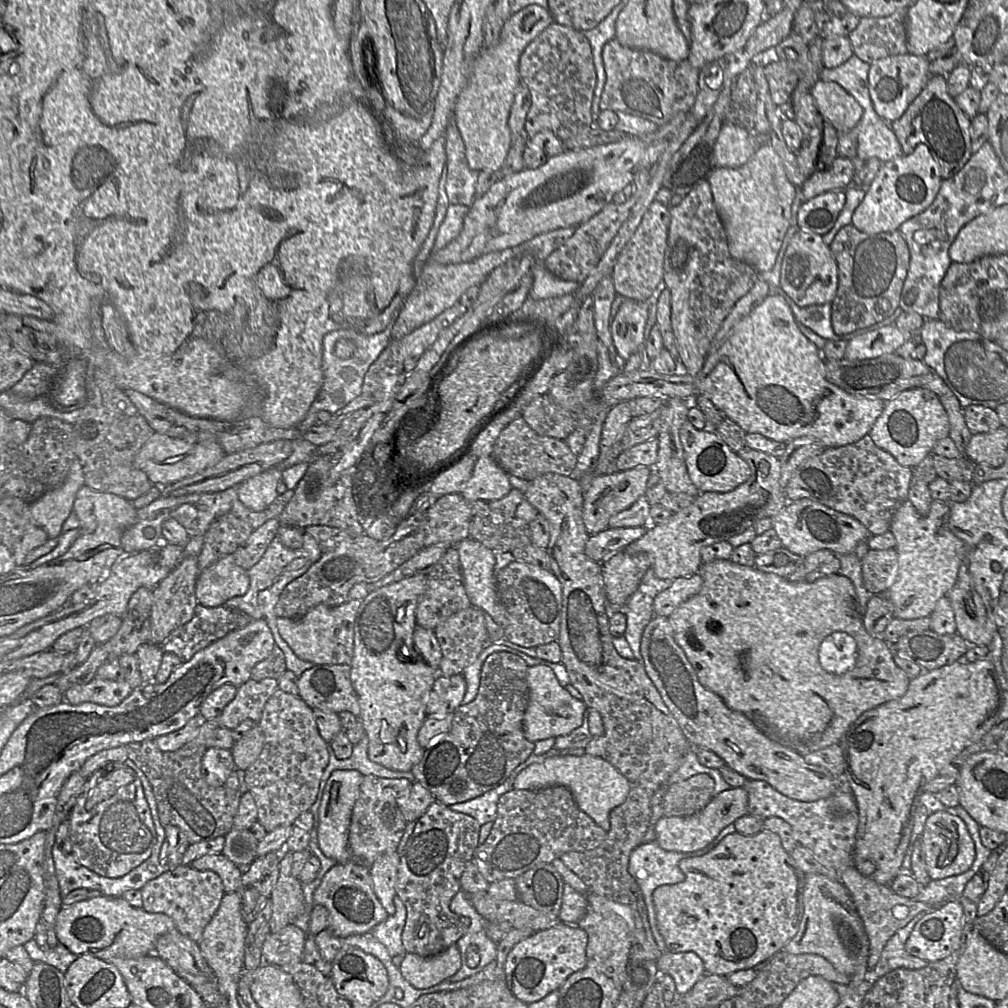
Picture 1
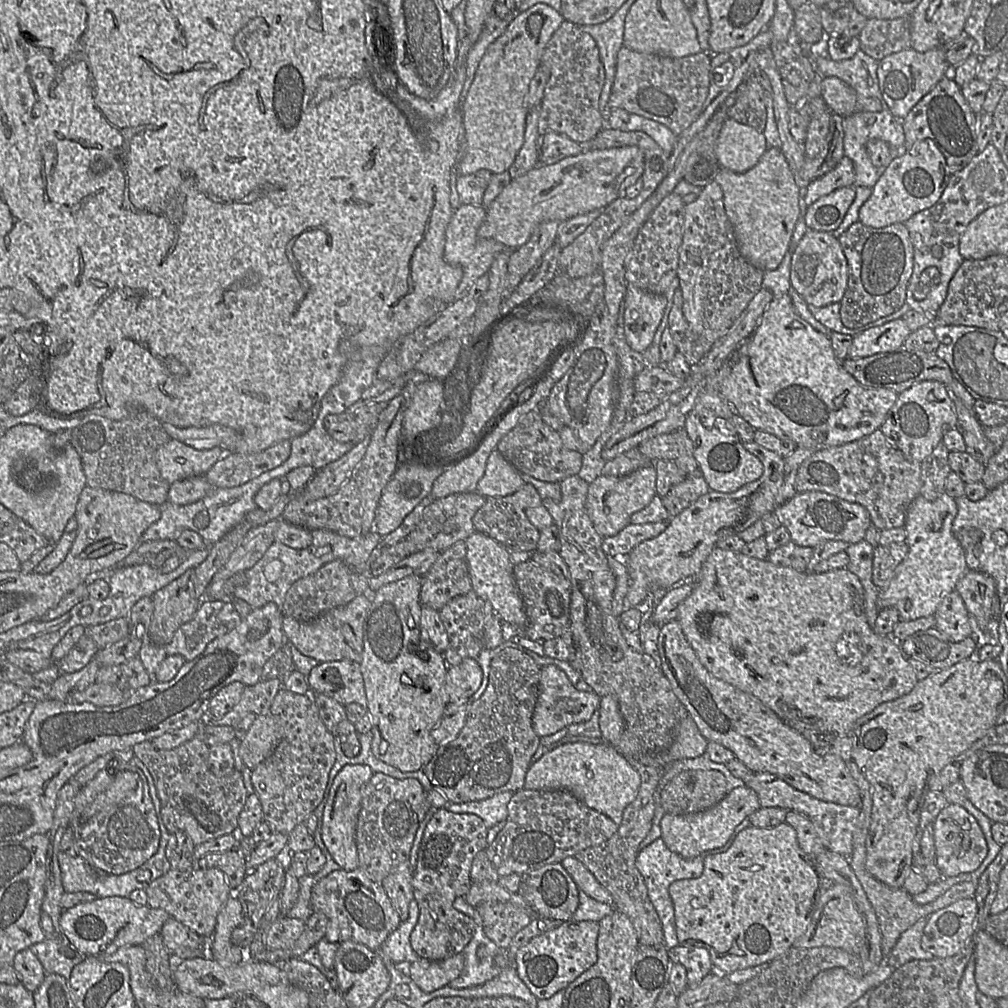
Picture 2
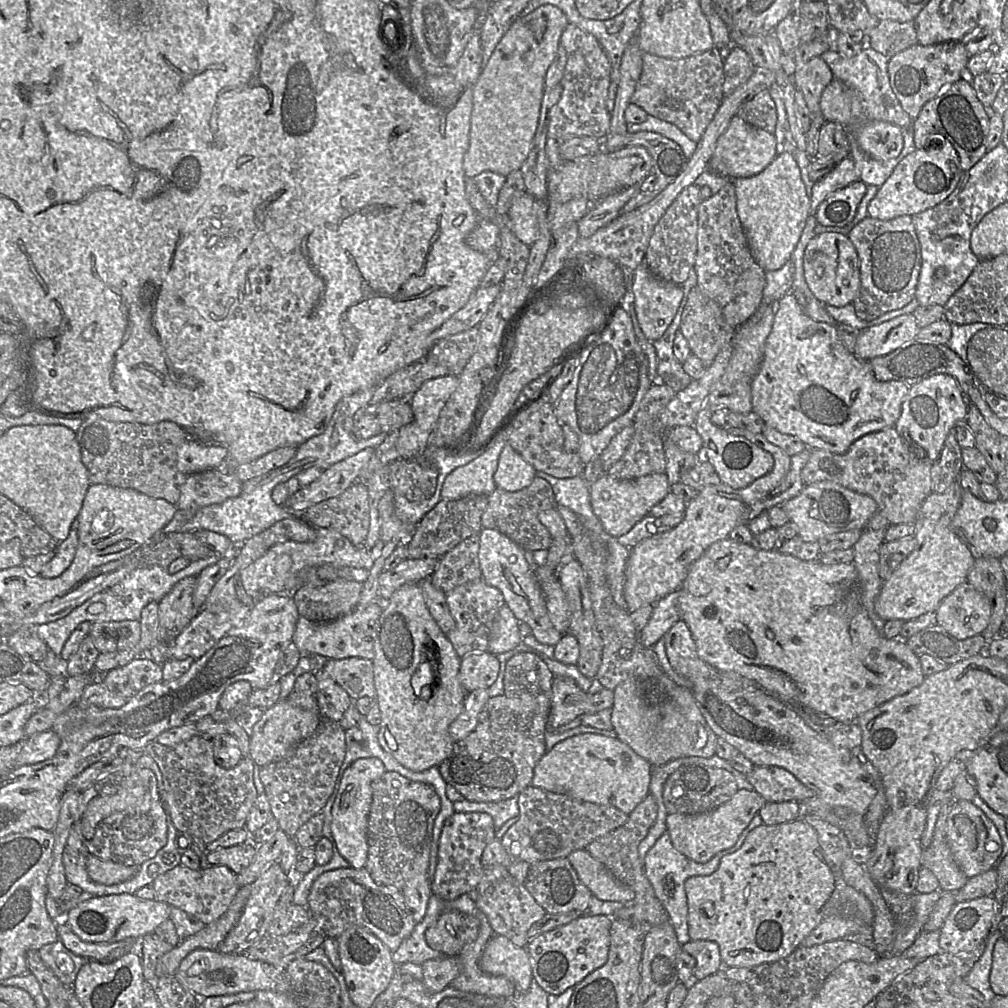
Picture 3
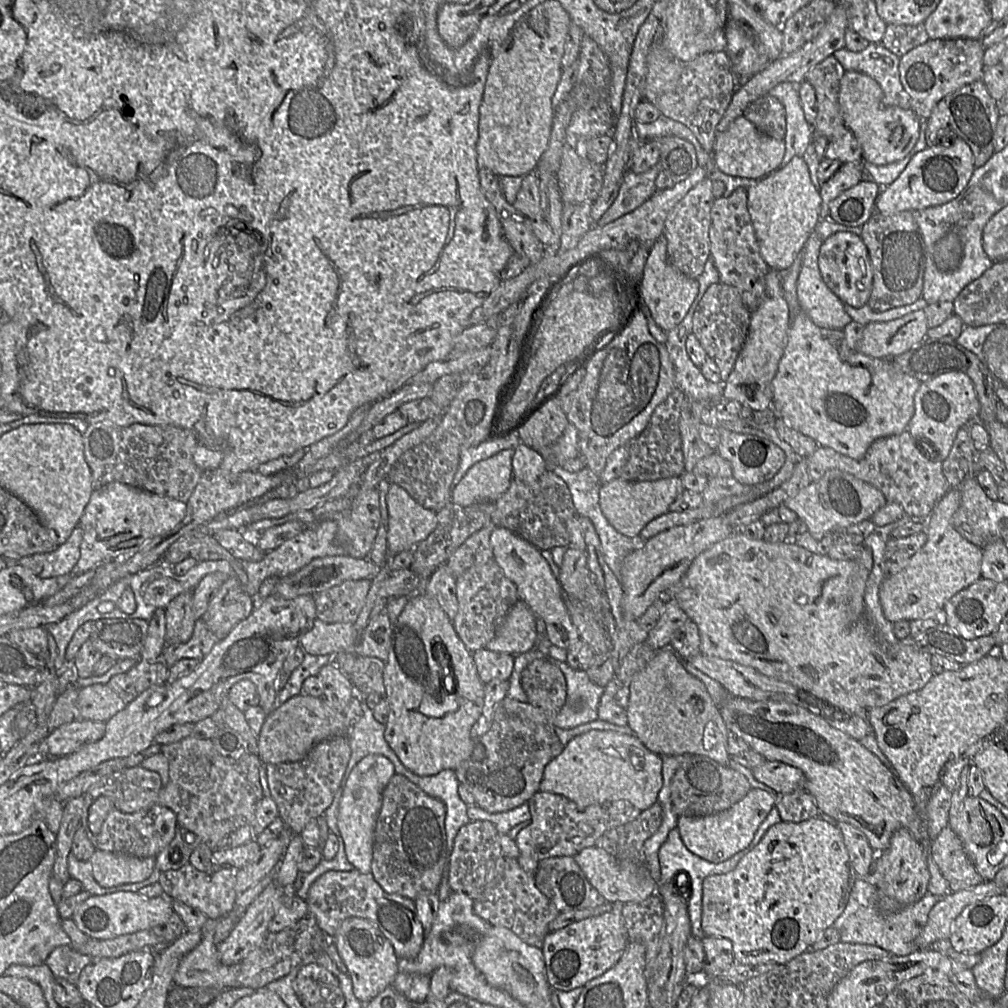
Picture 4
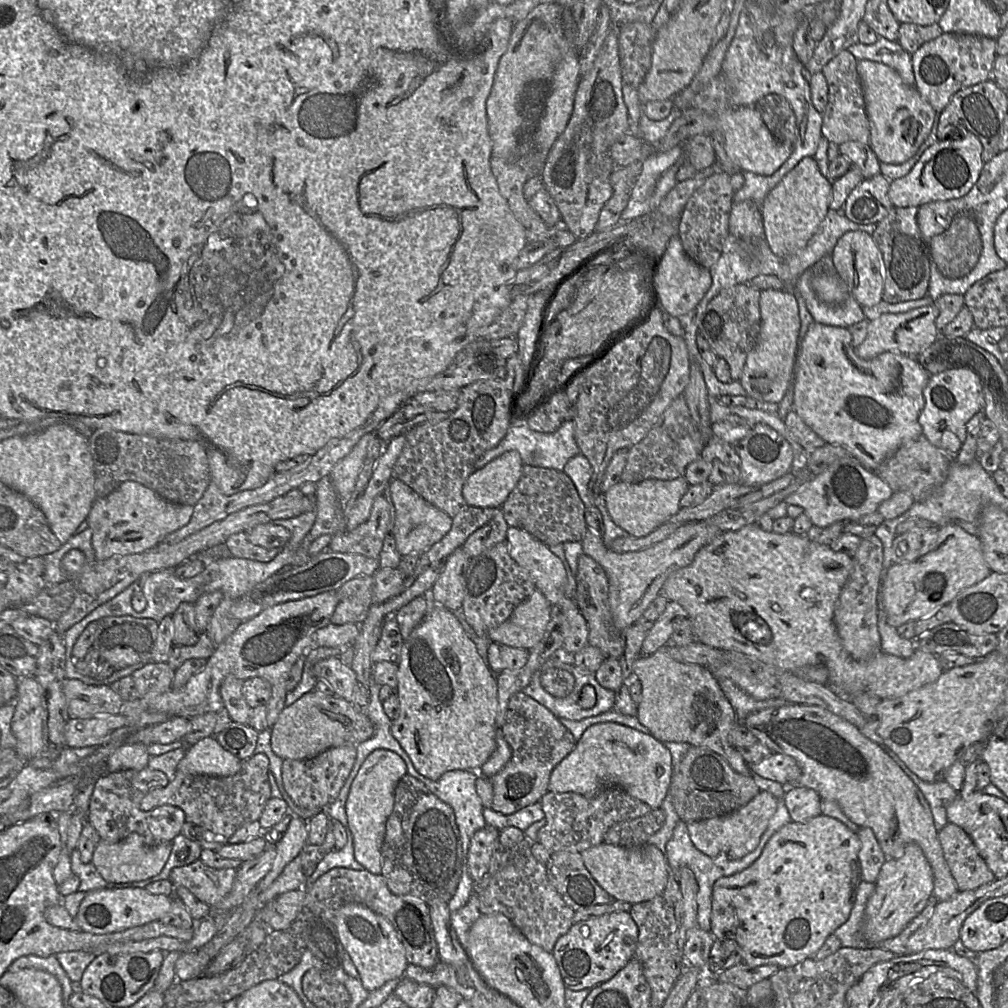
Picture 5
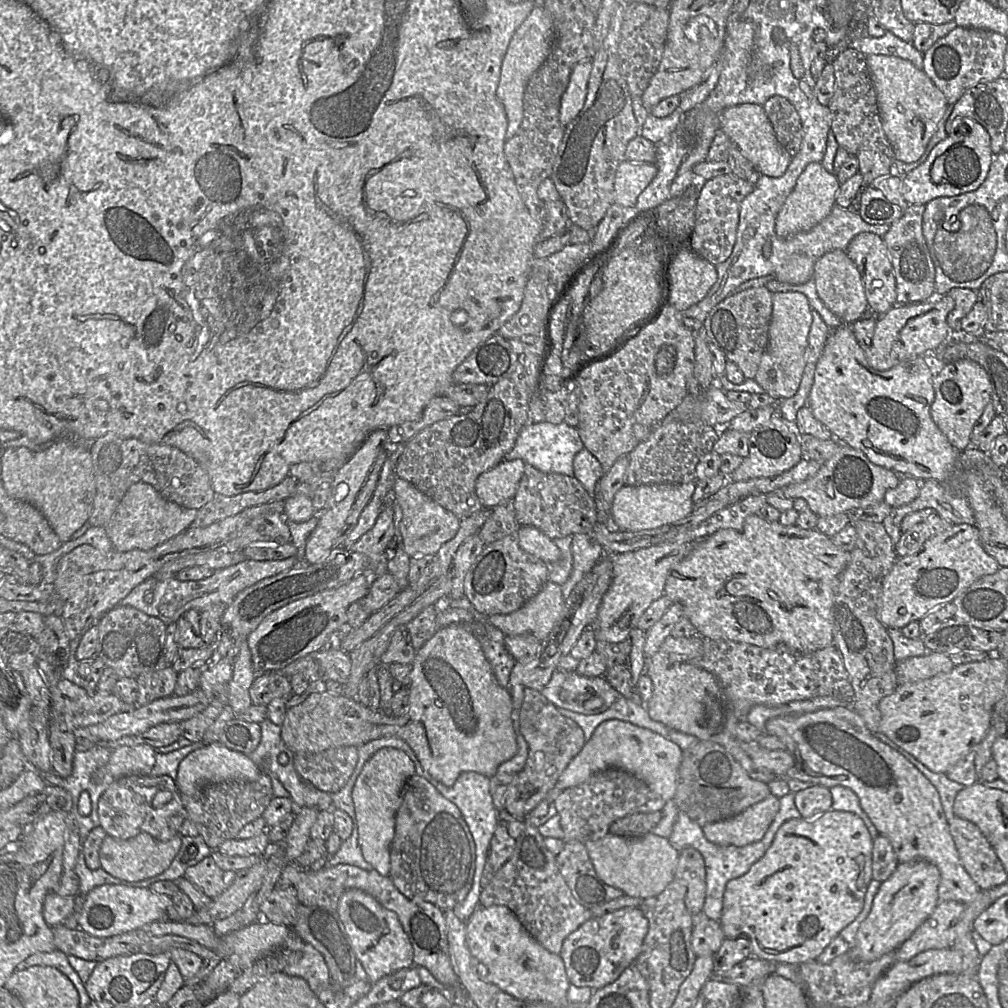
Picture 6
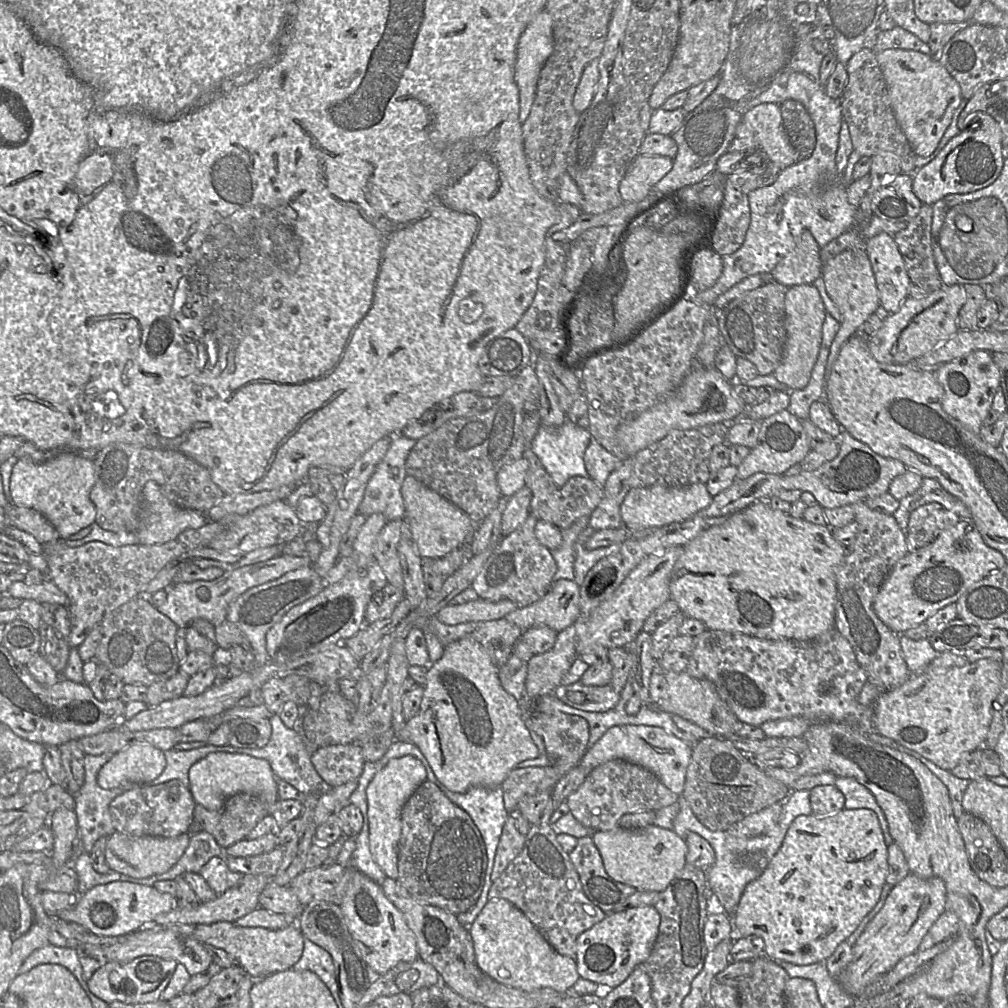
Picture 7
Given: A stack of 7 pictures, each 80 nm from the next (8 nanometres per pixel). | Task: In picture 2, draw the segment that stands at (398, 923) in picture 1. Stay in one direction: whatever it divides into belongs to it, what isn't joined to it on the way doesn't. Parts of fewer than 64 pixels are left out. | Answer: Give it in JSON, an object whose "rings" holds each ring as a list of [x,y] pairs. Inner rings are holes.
{"rings":[[[414,900],[410,902],[409,915],[402,921],[384,941],[381,950],[393,963],[413,963],[421,959],[413,950],[410,943],[410,936],[418,922],[418,907]]]}

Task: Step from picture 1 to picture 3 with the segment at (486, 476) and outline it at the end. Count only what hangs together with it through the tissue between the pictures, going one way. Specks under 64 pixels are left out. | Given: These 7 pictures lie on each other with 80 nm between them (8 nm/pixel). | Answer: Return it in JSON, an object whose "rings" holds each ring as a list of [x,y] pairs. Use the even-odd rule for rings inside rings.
{"rings":[[[506,445],[499,456],[494,481],[498,489],[519,491],[531,484],[536,472],[517,451]]]}

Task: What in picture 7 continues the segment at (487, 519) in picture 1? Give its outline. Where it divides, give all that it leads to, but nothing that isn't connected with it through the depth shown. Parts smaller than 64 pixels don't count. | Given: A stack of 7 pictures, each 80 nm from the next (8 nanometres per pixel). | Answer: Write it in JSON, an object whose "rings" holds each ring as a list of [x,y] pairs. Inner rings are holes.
{"rings":[[[539,409],[526,415],[523,428],[525,451],[523,458],[529,462],[525,475],[525,486],[531,490],[530,515],[538,520],[549,522],[560,530],[570,527],[576,520],[589,516],[601,502],[604,495],[603,486],[598,485],[589,477],[571,477],[563,486],[557,486],[543,467],[539,458],[531,450],[531,443],[541,426]]]}

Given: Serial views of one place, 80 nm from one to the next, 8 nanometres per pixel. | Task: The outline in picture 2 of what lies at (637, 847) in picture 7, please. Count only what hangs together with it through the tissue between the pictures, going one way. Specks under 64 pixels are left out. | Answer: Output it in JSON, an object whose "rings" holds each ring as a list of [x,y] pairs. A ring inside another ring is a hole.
{"rings":[[[569,856],[563,859],[561,864],[572,877],[580,892],[598,902],[612,904],[611,894],[597,881],[582,862],[574,856]]]}

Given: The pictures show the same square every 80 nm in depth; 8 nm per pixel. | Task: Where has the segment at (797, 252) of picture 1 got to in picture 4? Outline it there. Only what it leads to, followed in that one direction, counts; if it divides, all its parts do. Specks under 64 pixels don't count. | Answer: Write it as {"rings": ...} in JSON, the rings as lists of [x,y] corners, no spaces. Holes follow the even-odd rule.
{"rings":[[[838,232],[824,240],[818,266],[824,283],[844,305],[858,308],[867,304],[873,287],[873,271],[868,249],[859,235]]]}

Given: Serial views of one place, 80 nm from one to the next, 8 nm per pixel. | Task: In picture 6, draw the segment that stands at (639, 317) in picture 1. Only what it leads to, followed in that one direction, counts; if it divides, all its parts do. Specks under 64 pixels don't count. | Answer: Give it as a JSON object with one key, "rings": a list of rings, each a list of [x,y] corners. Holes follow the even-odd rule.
{"rings":[[[687,245],[670,265],[670,306],[683,312],[702,300],[717,281],[716,265],[700,257]]]}

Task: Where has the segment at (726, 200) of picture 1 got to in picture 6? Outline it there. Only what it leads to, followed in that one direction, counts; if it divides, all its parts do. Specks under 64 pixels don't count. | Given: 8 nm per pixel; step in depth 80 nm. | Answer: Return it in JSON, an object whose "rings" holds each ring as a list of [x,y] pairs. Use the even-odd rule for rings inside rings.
{"rings":[[[820,163],[807,165],[777,213],[775,224],[777,236],[789,238],[809,231],[820,223],[831,212],[840,185],[836,174],[828,172]]]}

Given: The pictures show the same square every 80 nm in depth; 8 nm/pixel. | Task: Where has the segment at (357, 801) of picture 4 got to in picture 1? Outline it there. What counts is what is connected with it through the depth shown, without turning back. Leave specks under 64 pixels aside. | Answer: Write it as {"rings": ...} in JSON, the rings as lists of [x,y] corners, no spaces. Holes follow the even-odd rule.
{"rings":[[[336,770],[326,781],[319,804],[317,838],[323,854],[338,863],[348,863],[351,859],[348,844],[352,810],[359,795],[363,774],[357,770]]]}

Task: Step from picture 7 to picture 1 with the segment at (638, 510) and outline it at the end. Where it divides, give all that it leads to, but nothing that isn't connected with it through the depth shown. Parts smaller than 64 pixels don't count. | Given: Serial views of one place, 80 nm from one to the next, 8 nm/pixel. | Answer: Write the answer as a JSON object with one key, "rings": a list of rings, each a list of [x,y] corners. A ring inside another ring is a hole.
{"rings":[[[637,466],[625,471],[595,476],[584,495],[582,518],[587,531],[595,534],[606,530],[612,516],[629,508],[644,496],[651,473],[649,466]]]}

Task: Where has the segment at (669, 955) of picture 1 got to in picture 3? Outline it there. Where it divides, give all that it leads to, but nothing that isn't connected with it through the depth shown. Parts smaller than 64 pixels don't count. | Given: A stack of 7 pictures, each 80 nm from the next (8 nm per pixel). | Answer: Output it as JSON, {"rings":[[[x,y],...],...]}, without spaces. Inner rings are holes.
{"rings":[[[690,940],[681,949],[695,958],[693,976],[698,981],[723,968],[719,946],[714,941]]]}

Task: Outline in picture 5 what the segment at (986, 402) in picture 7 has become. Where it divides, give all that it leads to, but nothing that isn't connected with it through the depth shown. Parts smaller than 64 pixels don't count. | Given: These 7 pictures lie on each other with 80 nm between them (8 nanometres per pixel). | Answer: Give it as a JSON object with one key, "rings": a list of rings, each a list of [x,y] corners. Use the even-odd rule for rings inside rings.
{"rings":[[[968,368],[949,369],[930,376],[923,391],[924,407],[919,414],[918,421],[922,427],[922,436],[937,449],[943,451],[947,458],[955,458],[966,438],[967,423],[984,407],[983,387],[980,377]]]}

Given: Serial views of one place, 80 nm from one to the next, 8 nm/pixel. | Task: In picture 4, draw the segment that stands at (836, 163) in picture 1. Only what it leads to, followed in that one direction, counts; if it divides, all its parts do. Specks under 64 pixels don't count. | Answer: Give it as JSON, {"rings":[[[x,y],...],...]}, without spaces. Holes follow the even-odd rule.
{"rings":[[[853,162],[842,163],[838,171],[827,181],[820,183],[822,198],[821,219],[829,214],[829,204],[844,191],[858,184],[863,179],[862,166]]]}

